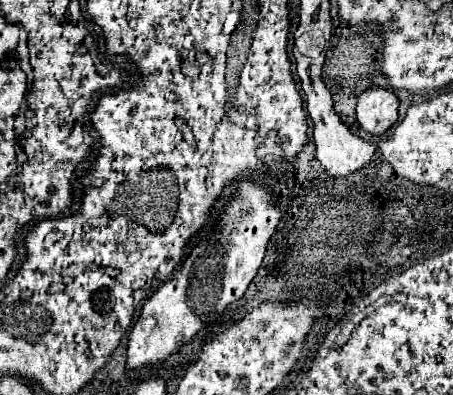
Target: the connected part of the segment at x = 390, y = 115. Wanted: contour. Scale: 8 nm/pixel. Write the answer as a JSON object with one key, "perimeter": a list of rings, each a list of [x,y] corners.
{"perimeter":[[[369,88],[359,96],[357,122],[373,136],[385,134],[397,122],[399,100],[391,90]]]}

